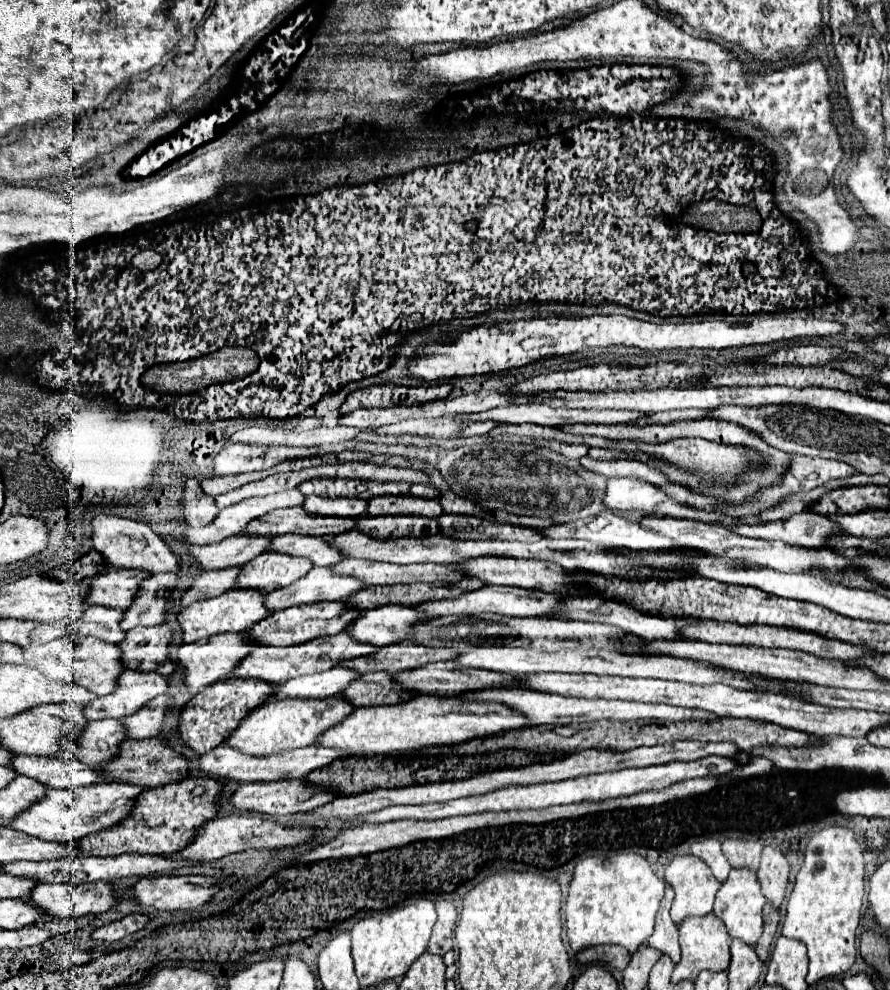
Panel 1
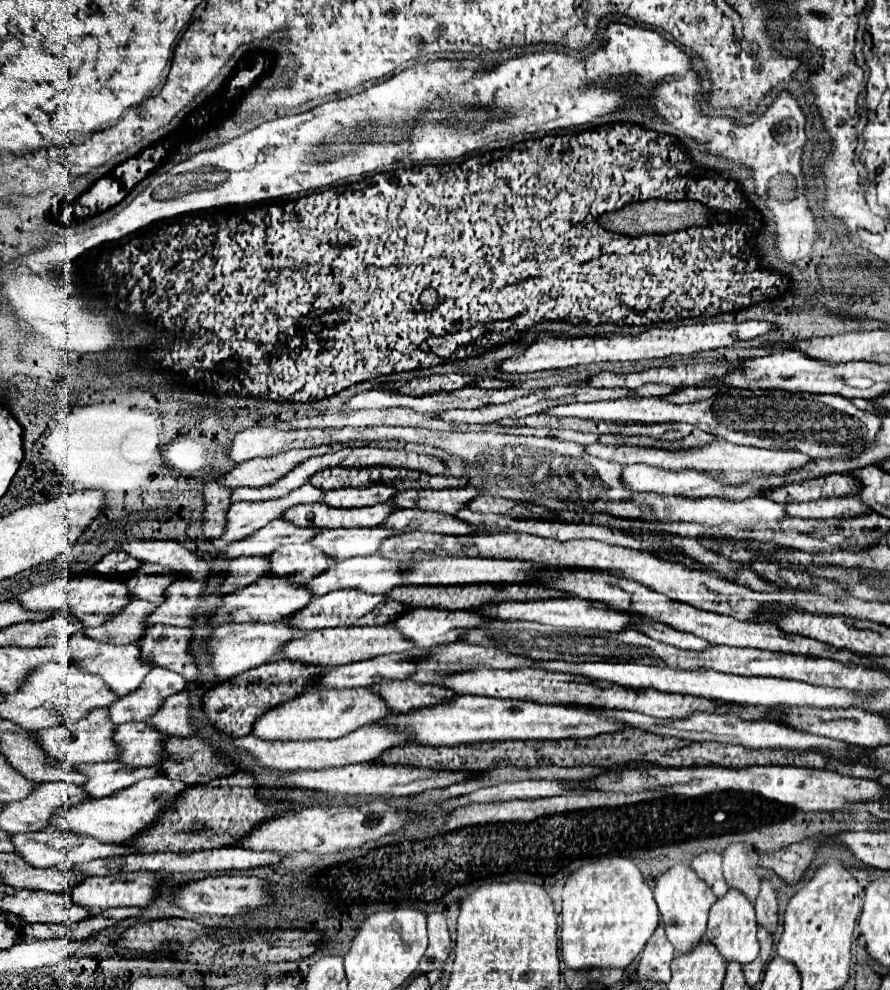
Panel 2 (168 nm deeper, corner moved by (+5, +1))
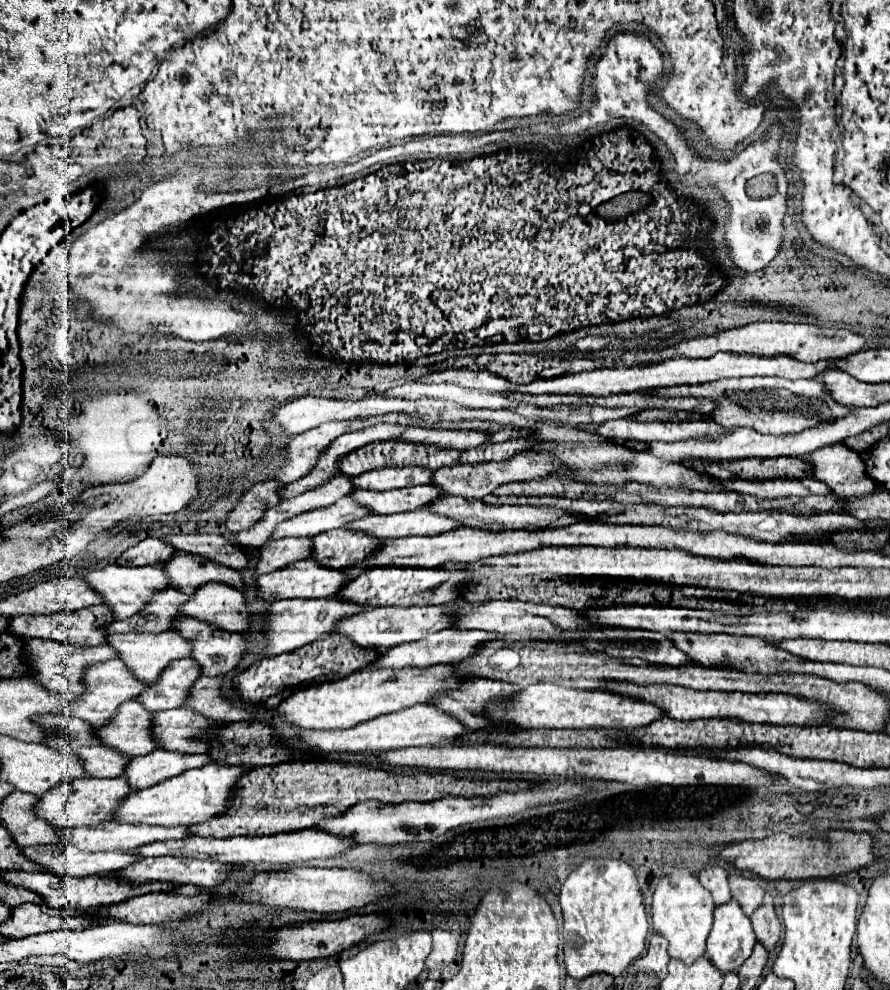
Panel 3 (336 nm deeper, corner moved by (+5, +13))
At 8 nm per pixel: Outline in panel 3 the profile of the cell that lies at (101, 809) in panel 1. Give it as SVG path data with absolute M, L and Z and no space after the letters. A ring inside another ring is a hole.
M204 765L202 769L188 769L178 777L170 777L170 781L160 781L150 789L138 789L126 795L118 809L114 809L112 821L116 823L130 823L130 825L160 825L160 827L174 827L174 825L194 825L202 823L218 813L224 813L228 807L228 795L234 789L238 777L244 773L242 767L228 767L228 765Z

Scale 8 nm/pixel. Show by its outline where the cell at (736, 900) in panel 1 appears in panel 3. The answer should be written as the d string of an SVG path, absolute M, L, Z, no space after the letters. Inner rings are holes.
M734 899L718 905L712 917L714 923L708 935L706 955L722 973L736 971L752 955L756 943L750 919Z

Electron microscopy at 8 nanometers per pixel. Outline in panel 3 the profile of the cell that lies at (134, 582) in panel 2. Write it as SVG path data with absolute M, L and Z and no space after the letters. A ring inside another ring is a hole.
M176 555L166 565L166 573L170 573L172 587L186 595L194 593L200 585L208 581L220 581L236 589L242 589L244 585L242 575L236 569L212 563L200 555Z

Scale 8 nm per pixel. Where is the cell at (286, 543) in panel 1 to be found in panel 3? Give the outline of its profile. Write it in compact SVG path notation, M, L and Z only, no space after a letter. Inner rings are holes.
M414 509L414 513L394 513L394 515L370 515L362 521L346 525L346 529L370 533L378 541L392 537L410 537L410 535L440 535L462 527L458 521L430 513L428 509Z

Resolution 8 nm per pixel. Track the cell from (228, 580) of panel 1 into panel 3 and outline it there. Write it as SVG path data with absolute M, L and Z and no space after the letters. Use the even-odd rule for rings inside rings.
M286 537L286 539L276 539L268 541L264 547L258 549L258 565L254 575L262 575L280 567L288 567L298 559L306 559L312 549L312 539L310 537Z

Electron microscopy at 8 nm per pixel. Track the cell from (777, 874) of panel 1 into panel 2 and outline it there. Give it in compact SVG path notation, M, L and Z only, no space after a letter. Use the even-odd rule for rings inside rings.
M764 879L760 885L760 895L756 899L754 909L756 909L758 925L762 925L770 933L774 933L776 925L778 925L778 905L776 905L776 893L768 879Z

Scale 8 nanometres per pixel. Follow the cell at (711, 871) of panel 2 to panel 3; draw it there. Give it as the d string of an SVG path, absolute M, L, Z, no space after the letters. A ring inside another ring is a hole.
M712 865L712 867L702 869L698 873L698 879L712 893L716 905L722 905L722 903L732 899L730 887L728 887L728 875L726 875L726 871L720 865Z

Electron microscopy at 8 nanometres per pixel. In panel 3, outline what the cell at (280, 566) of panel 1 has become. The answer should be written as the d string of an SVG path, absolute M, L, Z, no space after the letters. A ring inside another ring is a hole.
M334 529L330 533L318 533L312 537L314 541L314 553L310 553L310 559L318 561L324 567L352 567L360 563L366 555L370 555L380 541L376 541L372 535L356 533L350 529Z

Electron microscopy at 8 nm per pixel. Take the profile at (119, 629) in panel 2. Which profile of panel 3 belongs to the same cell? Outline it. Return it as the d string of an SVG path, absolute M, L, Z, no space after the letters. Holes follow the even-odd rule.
M162 589L162 593L154 593L154 601L146 605L138 617L128 617L122 621L114 621L108 625L108 633L130 633L130 631L148 631L160 633L172 629L172 619L182 615L180 607L188 601L188 595L178 593L176 589Z

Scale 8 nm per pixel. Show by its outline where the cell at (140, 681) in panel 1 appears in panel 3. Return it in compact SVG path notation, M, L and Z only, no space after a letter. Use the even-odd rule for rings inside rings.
M192 659L172 661L154 685L146 687L146 693L136 701L150 711L164 711L182 707L192 683L200 677L200 667Z

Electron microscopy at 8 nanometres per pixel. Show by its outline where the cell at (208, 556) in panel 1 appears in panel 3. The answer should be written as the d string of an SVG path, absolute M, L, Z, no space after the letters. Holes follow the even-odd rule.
M342 499L338 505L328 505L328 509L314 509L310 513L300 513L298 517L284 519L272 533L272 539L282 537L312 537L330 529L340 529L348 521L368 515L368 509L356 501Z

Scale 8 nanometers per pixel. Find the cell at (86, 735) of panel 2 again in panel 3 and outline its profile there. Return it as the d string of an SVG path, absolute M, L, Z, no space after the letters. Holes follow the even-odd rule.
M126 701L126 705L120 705L116 717L108 725L94 727L92 733L102 741L102 745L110 745L110 749L118 749L118 753L136 757L158 749L150 737L150 725L152 713L146 711L138 701Z

